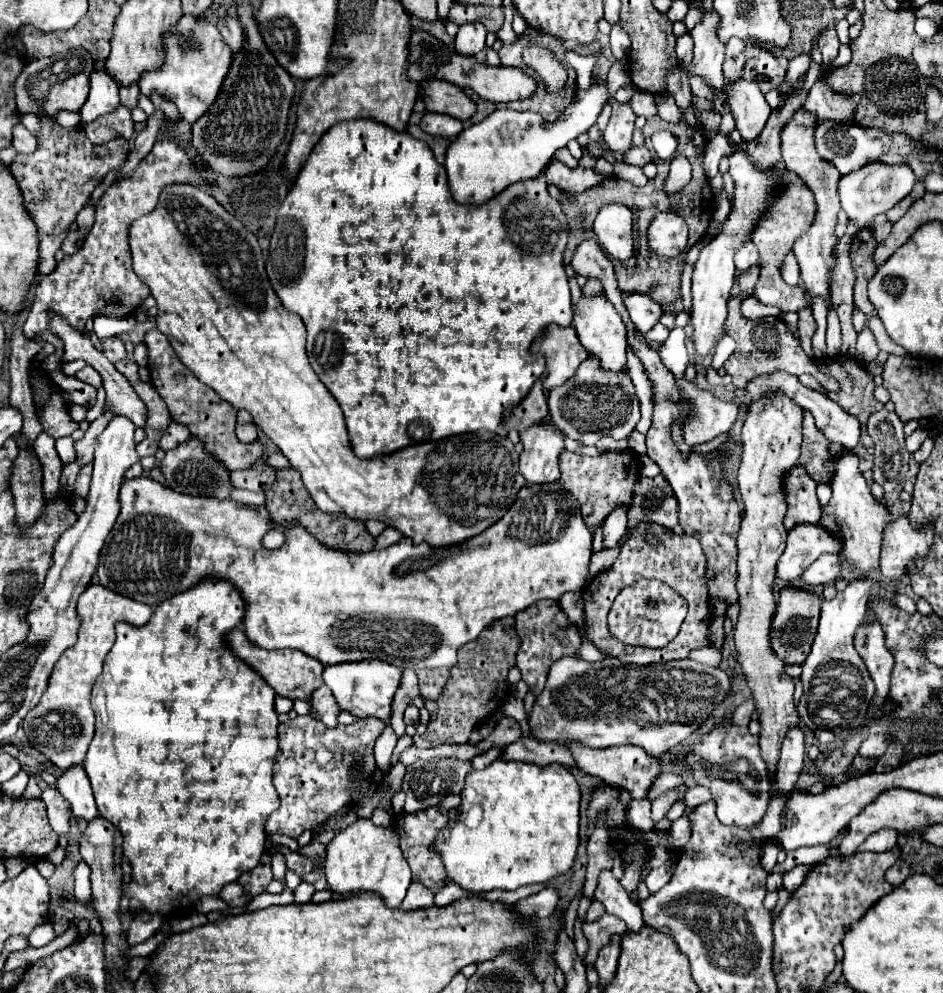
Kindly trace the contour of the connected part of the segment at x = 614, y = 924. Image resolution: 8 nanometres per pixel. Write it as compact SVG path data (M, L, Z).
M604 914L598 922L584 924L582 932L588 938L588 954L586 954L586 962L584 964L594 964L596 956L598 956L598 950L602 946L606 946L612 940L612 936L624 936L628 932L628 928L616 916Z

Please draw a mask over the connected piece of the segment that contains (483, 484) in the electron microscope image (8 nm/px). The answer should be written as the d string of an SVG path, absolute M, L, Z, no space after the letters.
M190 184L164 188L158 198L158 208L130 224L128 240L132 268L156 298L156 326L168 336L180 362L190 368L202 384L214 388L220 398L252 414L254 424L280 448L290 460L290 466L302 474L304 488L322 512L344 514L364 522L382 520L412 538L414 544L428 542L430 546L448 546L484 532L484 528L498 522L514 504L526 480L518 472L518 452L514 444L500 432L478 430L364 460L354 456L342 414L332 412L332 406L338 406L338 402L330 396L308 362L304 350L306 328L298 314L290 314L282 308L282 302L268 282L258 238L206 190Z

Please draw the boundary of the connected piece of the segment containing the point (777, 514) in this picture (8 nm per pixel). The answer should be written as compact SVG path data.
M784 394L750 404L750 412L742 426L742 466L738 468L738 488L744 500L744 520L738 534L738 604L740 616L734 628L734 642L738 650L740 670L752 690L760 722L760 754L766 760L768 778L774 782L774 766L786 732L798 724L794 708L794 682L782 674L784 662L774 656L770 648L770 624L776 610L772 582L774 570L786 544L786 528L782 524L786 514L784 476L794 468L800 456L804 410Z

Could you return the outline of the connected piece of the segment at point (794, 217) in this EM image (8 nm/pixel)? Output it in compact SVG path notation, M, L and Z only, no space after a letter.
M786 172L786 182L782 182L782 196L778 196L778 200L774 200L774 204L770 204L770 212L766 212L766 216L762 216L762 220L758 220L758 228L754 228L754 236L752 236L752 242L756 244L756 248L760 252L760 278L756 282L754 296L762 304L778 306L782 312L798 312L800 308L808 306L808 296L806 296L804 288L788 286L782 280L780 264L782 264L784 256L792 250L794 240L810 228L810 224L814 220L814 212L816 212L816 202L814 202L812 192L806 188L806 184L794 172Z

